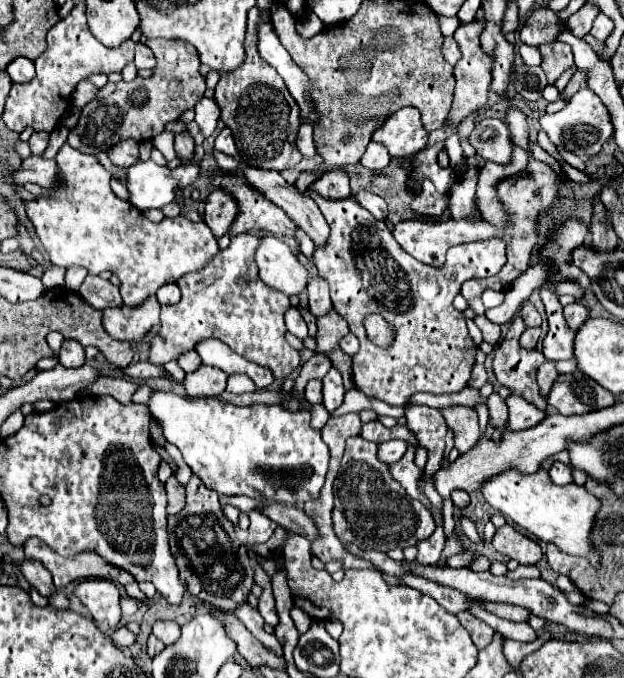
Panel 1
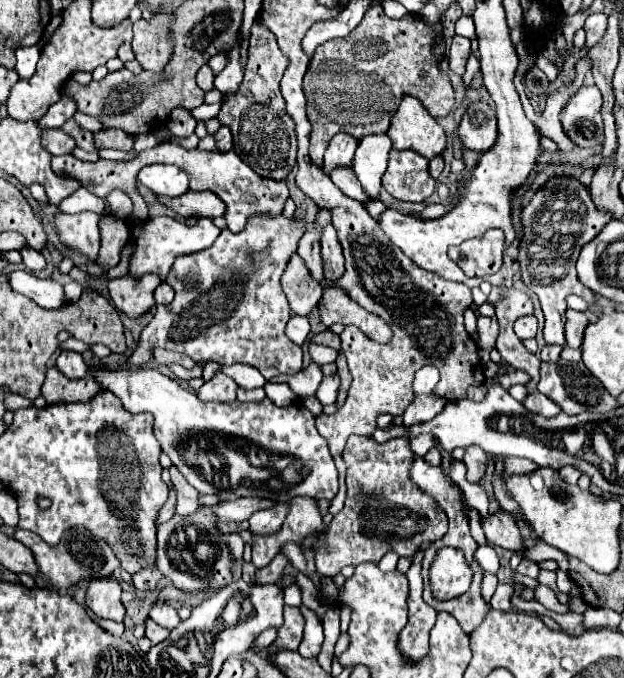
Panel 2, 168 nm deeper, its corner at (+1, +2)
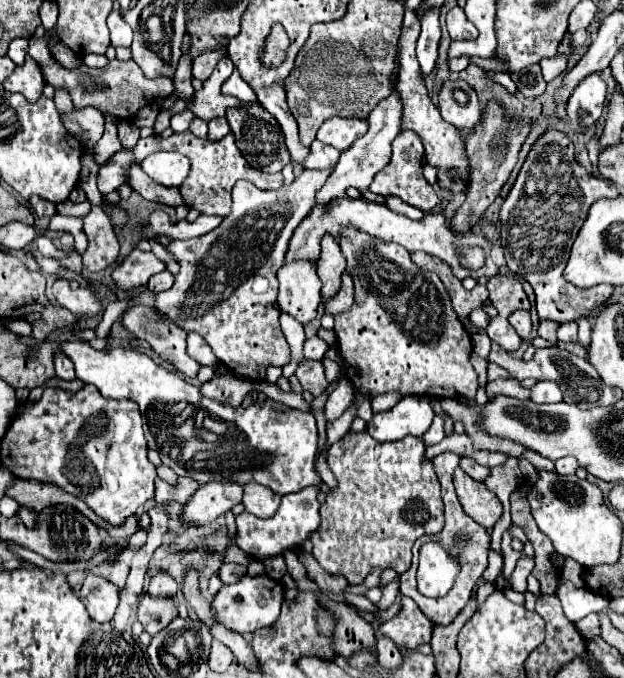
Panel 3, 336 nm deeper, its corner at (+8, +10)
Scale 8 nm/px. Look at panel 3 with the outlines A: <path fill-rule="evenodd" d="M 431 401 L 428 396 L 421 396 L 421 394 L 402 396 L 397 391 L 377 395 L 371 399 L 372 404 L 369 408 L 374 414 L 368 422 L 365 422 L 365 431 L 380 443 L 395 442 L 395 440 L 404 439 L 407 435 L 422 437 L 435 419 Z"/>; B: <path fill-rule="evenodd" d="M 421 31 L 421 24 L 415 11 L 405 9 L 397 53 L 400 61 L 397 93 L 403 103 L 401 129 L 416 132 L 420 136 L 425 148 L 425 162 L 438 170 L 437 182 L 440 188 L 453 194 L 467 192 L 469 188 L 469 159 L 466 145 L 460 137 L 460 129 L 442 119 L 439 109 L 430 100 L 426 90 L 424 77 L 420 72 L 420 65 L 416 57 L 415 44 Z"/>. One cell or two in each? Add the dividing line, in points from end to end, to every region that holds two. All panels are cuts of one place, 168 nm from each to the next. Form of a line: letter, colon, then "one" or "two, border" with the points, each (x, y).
A: two, border (403, 396), (391, 408), (374, 413)
B: one

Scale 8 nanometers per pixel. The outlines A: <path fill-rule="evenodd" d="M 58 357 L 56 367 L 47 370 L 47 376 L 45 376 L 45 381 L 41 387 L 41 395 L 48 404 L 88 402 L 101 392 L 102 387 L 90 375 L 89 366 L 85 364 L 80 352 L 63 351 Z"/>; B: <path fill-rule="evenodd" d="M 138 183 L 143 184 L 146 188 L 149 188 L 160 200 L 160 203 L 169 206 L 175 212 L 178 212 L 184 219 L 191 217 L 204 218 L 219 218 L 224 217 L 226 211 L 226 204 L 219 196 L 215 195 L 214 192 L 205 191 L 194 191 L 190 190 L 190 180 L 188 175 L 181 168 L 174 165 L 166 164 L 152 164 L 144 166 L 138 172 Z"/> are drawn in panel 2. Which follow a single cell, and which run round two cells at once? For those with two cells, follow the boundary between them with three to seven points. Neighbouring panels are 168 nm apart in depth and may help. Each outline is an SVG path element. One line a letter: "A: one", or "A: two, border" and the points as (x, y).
A: two, border (56, 366), (68, 378), (78, 379), (89, 375)
B: two, border (189, 190), (174, 197), (158, 197)

